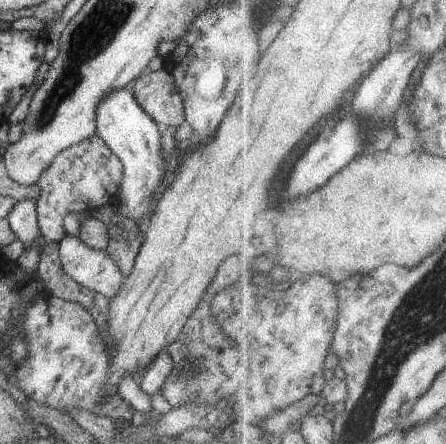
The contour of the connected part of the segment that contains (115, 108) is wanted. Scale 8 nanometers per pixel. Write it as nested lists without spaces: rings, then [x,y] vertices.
[[[118,88],[104,96],[97,105],[98,135],[123,164],[123,177],[114,204],[122,216],[142,222],[152,208],[152,196],[167,180],[171,168],[166,168],[166,160],[160,148],[162,127],[157,125],[127,88]]]

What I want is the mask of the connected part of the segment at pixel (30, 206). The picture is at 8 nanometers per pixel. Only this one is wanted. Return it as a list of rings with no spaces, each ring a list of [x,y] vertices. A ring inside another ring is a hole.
[[[36,198],[16,201],[14,208],[6,216],[6,220],[14,231],[17,241],[24,244],[24,248],[30,248],[36,240],[42,240],[42,244],[40,244],[40,254],[42,254],[42,250],[50,242],[46,242],[40,232],[37,223],[36,201]]]

